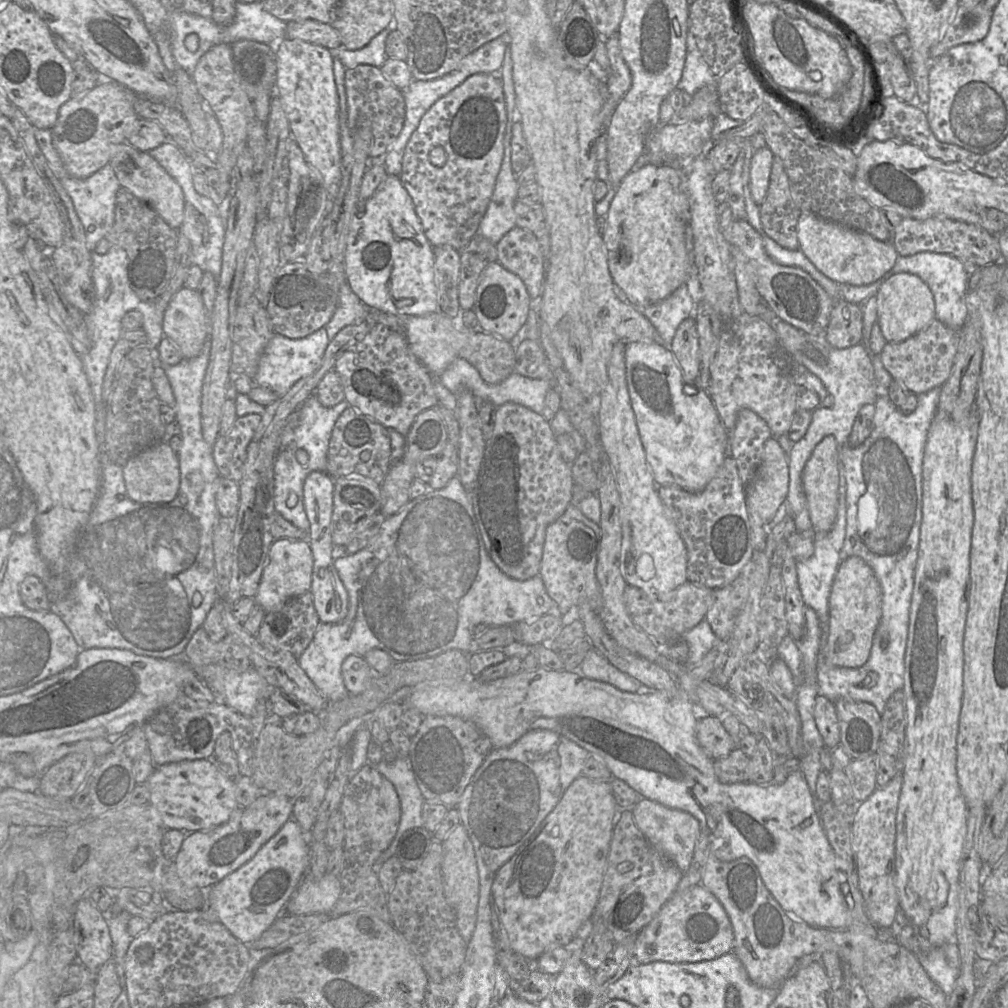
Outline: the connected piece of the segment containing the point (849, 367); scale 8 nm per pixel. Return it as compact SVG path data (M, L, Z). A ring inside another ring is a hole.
M859 343L845 349L828 350L824 355L825 364L817 363L807 355L797 357L797 366L815 374L825 386L828 394L833 397L833 405L829 408L822 405L812 410L812 418L805 435L796 441L787 455L789 465L789 488L786 497L788 513L793 517L796 532L814 532L810 521L807 501L802 484L802 472L813 450L825 436L833 436L838 447L848 444L855 418L859 410L866 404L876 402L880 393L868 350Z

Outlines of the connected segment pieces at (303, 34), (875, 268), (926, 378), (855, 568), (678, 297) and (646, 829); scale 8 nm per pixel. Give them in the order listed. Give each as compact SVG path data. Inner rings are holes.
M311 19L287 22L286 38L300 39L330 51L336 51L342 46L338 31L333 25Z
M801 212L797 235L799 250L820 272L838 284L874 283L893 268L899 256L891 241L880 241L868 233L824 220L810 212Z
M937 318L919 333L900 342L888 342L879 356L891 377L903 384L914 395L941 387L949 378L959 342L955 331Z
M858 556L843 560L829 596L827 656L836 667L858 668L868 660L882 614L882 590L872 568Z
M684 283L667 298L640 308L640 311L655 327L659 341L669 346L679 325L693 316L695 303L688 292L687 283Z
M641 798L631 811L637 827L652 847L685 873L692 861L695 844L700 835L699 821L688 812L669 808L647 798Z

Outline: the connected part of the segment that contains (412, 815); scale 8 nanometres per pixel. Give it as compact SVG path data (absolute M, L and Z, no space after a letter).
M409 756L397 757L392 763L381 761L378 764L373 764L373 766L394 785L401 810L401 818L395 837L390 846L381 853L374 864L374 869L378 873L383 863L396 855L399 840L404 832L411 828L423 826L422 806L425 799L416 782Z

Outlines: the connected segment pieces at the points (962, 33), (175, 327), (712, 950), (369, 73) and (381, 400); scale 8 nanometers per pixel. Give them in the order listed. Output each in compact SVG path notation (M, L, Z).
M983 2L974 6L959 4L941 37L930 48L931 62L954 46L982 40L988 34L992 11Z
M183 286L174 295L164 313L163 330L184 358L199 355L209 336L209 327L205 305L197 290Z
M702 885L676 892L660 908L652 920L635 936L634 960L637 964L655 961L690 963L713 960L730 953L734 946L733 929L727 913L717 898Z
M365 64L346 69L345 91L348 126L355 149L363 150L371 158L383 158L405 122L406 105L402 91L385 77L381 68Z
M374 323L368 334L336 361L334 370L340 376L344 388L344 400L350 407L387 429L398 431L405 437L419 413L439 406L439 400L433 388L434 376L410 351L404 333L382 323Z

